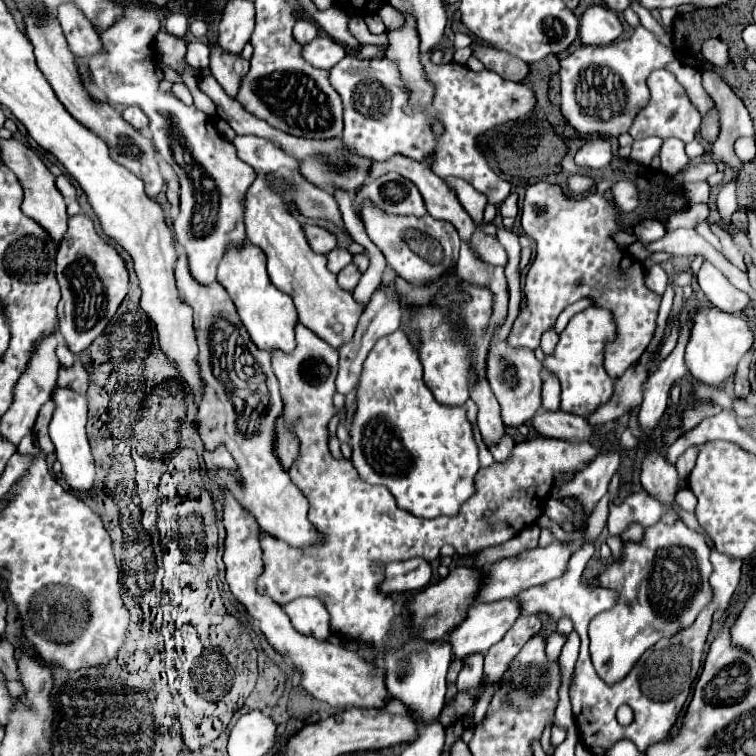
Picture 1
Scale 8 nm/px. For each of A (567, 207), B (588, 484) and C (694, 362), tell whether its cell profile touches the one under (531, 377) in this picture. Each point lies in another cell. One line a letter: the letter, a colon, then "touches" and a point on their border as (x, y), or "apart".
A: touches (517, 348)
B: apart
C: apart

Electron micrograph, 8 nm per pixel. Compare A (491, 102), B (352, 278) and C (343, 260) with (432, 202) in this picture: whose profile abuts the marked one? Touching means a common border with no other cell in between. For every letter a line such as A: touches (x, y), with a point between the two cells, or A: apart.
A: touches (414, 160)
B: apart
C: apart

